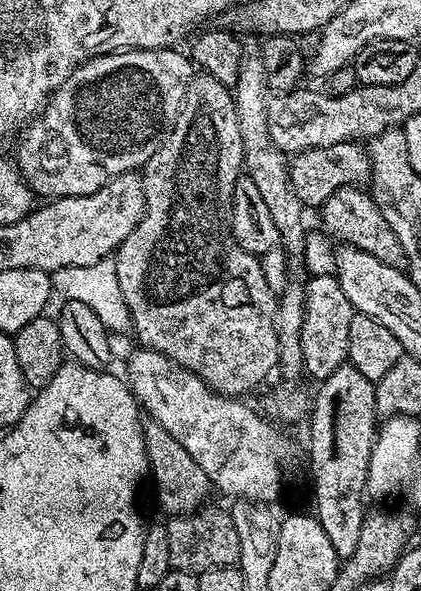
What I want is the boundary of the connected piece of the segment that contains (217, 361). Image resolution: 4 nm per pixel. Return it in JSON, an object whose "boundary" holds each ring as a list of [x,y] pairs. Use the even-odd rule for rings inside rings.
{"boundary":[[[197,74],[192,77],[185,91],[185,101],[181,109],[177,111],[177,120],[169,129],[169,135],[161,141],[161,144],[151,154],[151,158],[143,165],[141,176],[141,190],[145,194],[145,213],[131,234],[117,248],[112,257],[115,266],[115,274],[119,280],[119,290],[123,290],[123,302],[127,302],[129,311],[129,322],[132,335],[137,335],[137,344],[142,348],[150,348],[159,354],[163,354],[179,367],[193,372],[205,383],[208,388],[221,396],[232,396],[234,398],[244,397],[244,392],[257,388],[269,376],[272,368],[278,367],[277,354],[279,344],[277,342],[277,331],[275,330],[275,314],[277,313],[278,293],[267,286],[267,278],[263,278],[263,270],[258,257],[252,252],[243,250],[243,246],[237,244],[231,227],[231,213],[233,211],[233,190],[235,182],[243,174],[245,163],[245,147],[239,134],[239,118],[237,117],[237,103],[233,100],[233,93],[230,85],[219,82],[219,78],[211,78],[204,74]]]}

